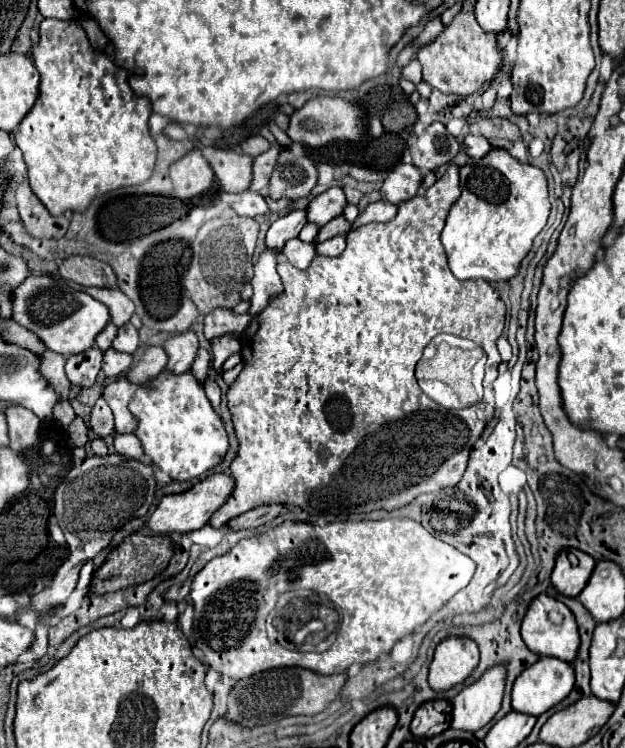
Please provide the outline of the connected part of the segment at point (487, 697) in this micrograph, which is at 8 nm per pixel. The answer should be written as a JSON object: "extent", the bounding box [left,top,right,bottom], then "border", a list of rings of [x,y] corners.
{"extent":[450,666,506,732],"border":[[[494,666],[490,668],[490,672],[484,672],[480,680],[466,686],[452,700],[450,728],[476,732],[482,726],[486,726],[500,710],[504,680],[506,680],[506,668]]]}

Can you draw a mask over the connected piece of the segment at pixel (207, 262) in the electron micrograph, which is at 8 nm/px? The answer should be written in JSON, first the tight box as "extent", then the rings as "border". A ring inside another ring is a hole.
{"extent":[182,216,258,316],"border":[[[234,216],[216,218],[202,226],[194,242],[194,256],[188,272],[182,278],[184,288],[190,292],[192,302],[202,316],[214,308],[234,308],[238,302],[252,296],[252,254],[258,238],[258,222],[254,218]]]}

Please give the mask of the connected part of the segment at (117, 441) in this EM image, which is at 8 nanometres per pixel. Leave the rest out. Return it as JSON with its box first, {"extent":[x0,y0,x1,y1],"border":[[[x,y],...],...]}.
{"extent":[114,434,142,458],"border":[[[126,434],[126,436],[114,436],[114,448],[118,454],[128,456],[128,458],[140,458],[142,452],[142,444],[138,444],[138,438],[134,434]]]}

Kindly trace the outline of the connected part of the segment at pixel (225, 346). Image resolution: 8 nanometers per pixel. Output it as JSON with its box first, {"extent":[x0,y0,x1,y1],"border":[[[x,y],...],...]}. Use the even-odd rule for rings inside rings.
{"extent":[212,336,240,372],"border":[[[220,336],[212,342],[212,368],[214,372],[222,372],[222,364],[228,356],[240,352],[240,342],[232,336]]]}

